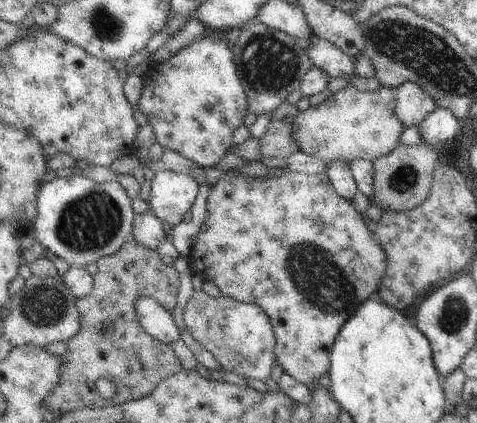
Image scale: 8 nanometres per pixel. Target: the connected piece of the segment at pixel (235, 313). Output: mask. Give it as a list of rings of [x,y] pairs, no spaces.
[[[203,291],[194,292],[184,306],[184,322],[194,340],[208,350],[222,370],[266,382],[275,364],[274,330],[265,311],[253,303],[240,303],[232,298],[212,298]]]

